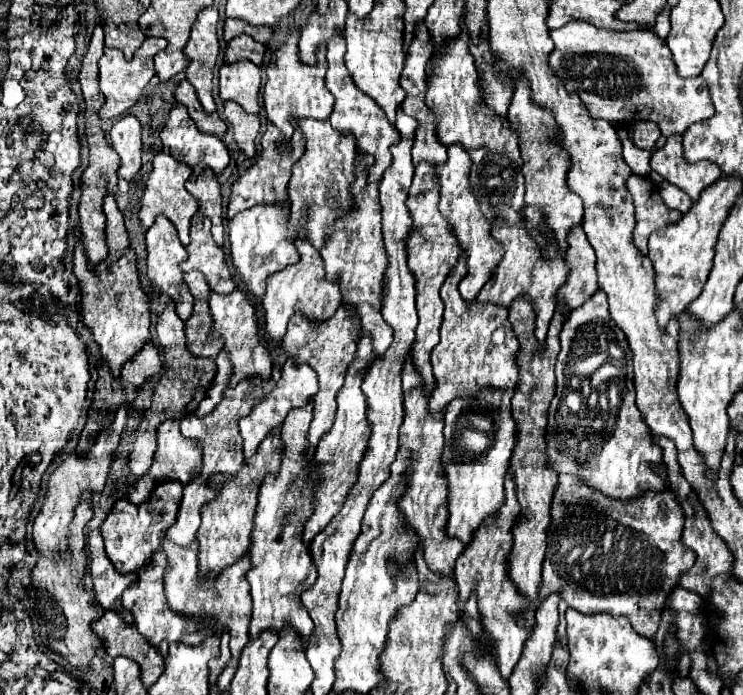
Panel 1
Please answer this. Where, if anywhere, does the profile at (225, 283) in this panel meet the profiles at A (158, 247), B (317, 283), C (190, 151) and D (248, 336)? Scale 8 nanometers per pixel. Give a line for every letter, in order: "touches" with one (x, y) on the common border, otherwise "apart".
A: touches (183, 260)
B: apart
C: apart
D: touches (224, 294)

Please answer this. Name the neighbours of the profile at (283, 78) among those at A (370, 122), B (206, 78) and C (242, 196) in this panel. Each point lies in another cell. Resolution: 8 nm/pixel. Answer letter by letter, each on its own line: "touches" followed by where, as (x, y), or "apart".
A: touches (325, 83)
B: apart
C: touches (282, 138)

